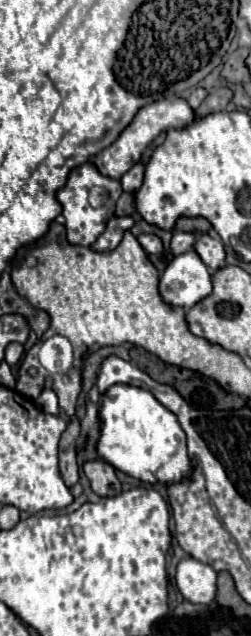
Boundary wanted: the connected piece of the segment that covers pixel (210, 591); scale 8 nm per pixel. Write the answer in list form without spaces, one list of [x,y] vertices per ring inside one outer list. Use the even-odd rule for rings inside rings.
[[[194,558],[180,560],[176,584],[182,596],[194,604],[208,604],[216,596],[216,572]]]

